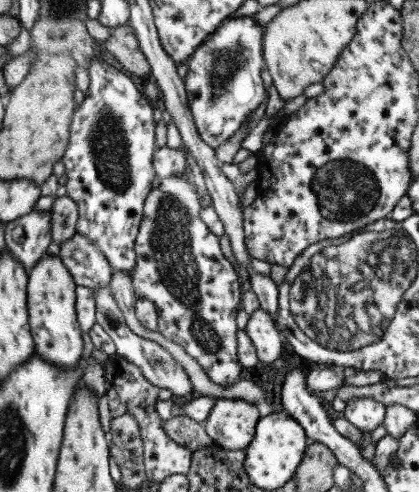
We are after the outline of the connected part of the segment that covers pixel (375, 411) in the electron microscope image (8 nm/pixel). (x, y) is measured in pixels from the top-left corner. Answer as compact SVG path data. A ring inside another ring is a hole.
M358 397L350 399L342 412L343 417L349 421L351 426L372 432L383 424L386 407L374 399Z

